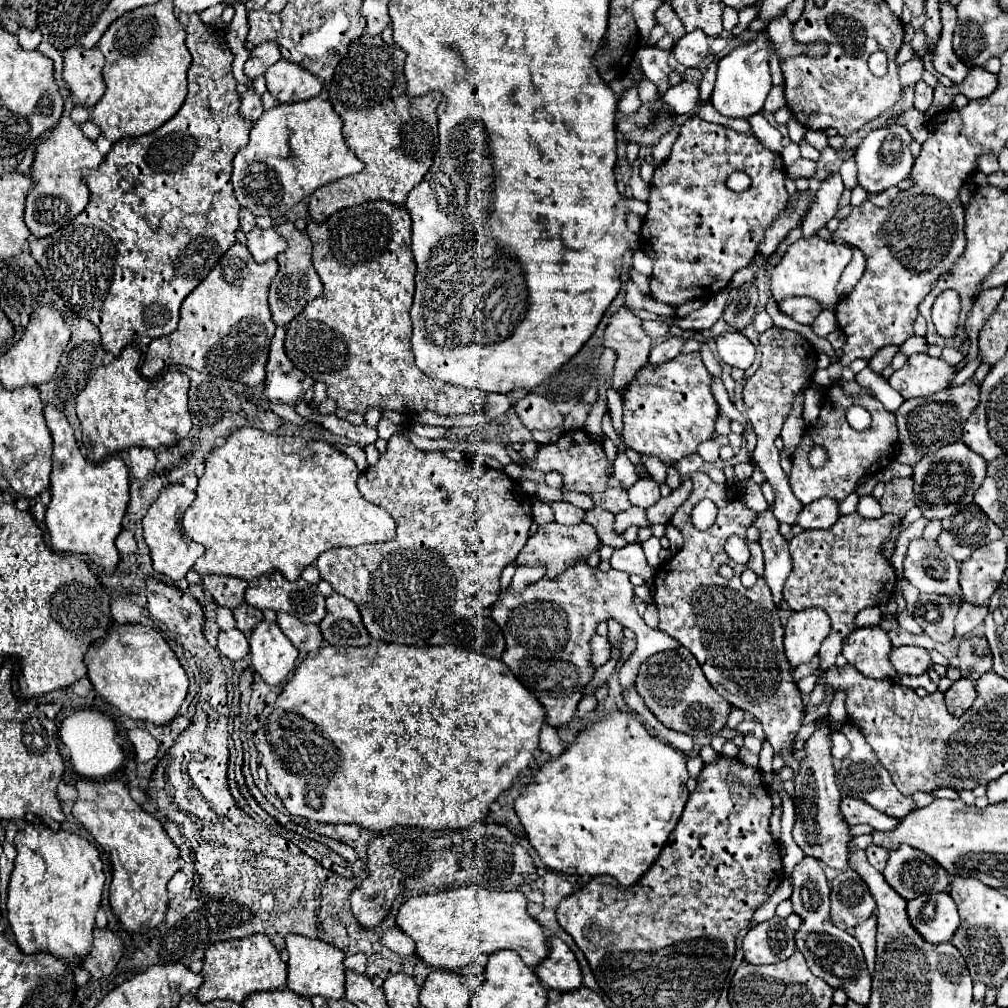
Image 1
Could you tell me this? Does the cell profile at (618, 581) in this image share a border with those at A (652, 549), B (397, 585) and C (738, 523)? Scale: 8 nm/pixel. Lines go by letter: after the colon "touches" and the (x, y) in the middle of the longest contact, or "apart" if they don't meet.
A: apart
B: touches (495, 602)
C: touches (670, 636)

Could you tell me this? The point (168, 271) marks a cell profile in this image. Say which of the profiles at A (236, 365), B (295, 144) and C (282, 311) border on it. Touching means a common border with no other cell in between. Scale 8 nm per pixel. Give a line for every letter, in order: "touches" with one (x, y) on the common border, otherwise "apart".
A: touches (192, 291)
B: touches (232, 167)
C: apart

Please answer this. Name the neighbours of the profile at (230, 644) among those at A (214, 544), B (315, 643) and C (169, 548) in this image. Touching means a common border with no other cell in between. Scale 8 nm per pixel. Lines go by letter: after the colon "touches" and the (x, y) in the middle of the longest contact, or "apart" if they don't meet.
A: apart
B: apart
C: apart

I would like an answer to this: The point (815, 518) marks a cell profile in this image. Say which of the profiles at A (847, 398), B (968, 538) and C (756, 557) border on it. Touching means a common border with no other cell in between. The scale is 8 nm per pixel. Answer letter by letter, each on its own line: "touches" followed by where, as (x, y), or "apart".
A: touches (822, 498)
B: apart
C: apart

